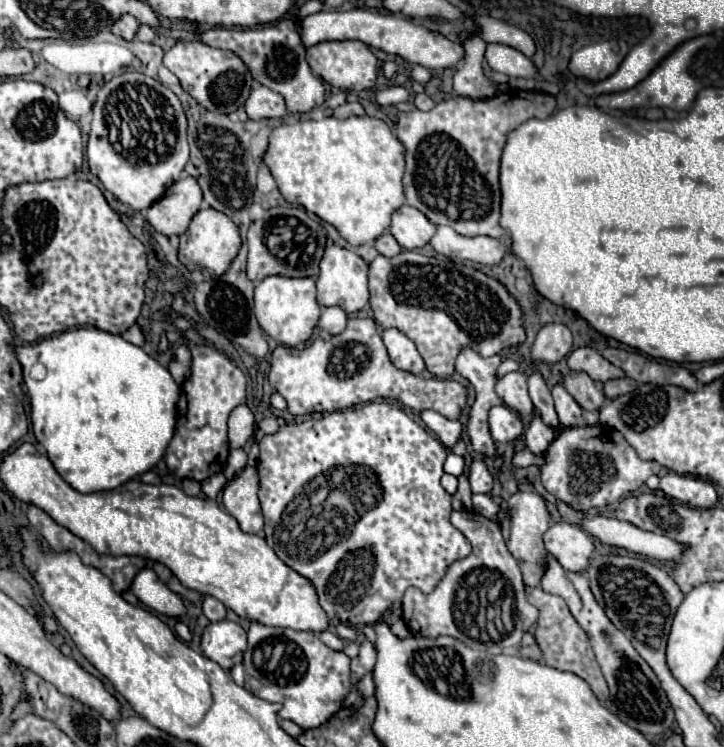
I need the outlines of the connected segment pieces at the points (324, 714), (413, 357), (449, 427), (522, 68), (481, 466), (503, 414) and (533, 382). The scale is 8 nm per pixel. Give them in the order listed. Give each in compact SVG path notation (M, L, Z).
M251 622L247 642L243 662L231 668L231 676L257 698L283 704L281 718L293 720L303 730L309 730L327 722L343 706L351 690L349 658L325 646L317 634Z
M387 328L381 332L381 336L387 346L389 358L397 368L413 372L413 374L421 374L425 370L425 362L423 362L421 354L417 352L413 340L409 340L401 330Z
M421 410L419 416L421 416L421 420L427 424L427 428L429 428L447 448L451 448L451 446L459 440L459 436L461 436L461 432L463 432L463 424L461 424L459 420L449 420L449 418L441 416L441 414L435 412L435 410Z
M487 44L485 60L493 70L503 72L509 78L535 78L538 75L531 58L505 44Z
M471 460L469 464L469 484L473 492L487 494L493 488L493 476L483 460Z
M505 404L489 410L489 430L495 441L513 442L522 436L523 429L524 424L518 413Z
M533 372L527 376L527 384L529 384L529 396L535 404L535 412L543 418L543 422L547 422L549 426L559 426L557 420L557 412L553 408L553 398L551 392L541 376L541 372Z

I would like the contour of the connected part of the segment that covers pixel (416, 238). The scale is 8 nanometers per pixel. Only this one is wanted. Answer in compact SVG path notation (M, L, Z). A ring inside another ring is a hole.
M403 204L391 220L391 234L405 250L423 248L435 234L435 224L419 210L409 204Z

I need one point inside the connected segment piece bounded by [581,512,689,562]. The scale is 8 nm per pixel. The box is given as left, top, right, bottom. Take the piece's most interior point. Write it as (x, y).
(618, 533)

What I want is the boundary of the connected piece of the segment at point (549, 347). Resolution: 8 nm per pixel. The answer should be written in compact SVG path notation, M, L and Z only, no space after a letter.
M545 324L533 344L531 358L535 362L559 362L571 352L571 332L563 324Z

